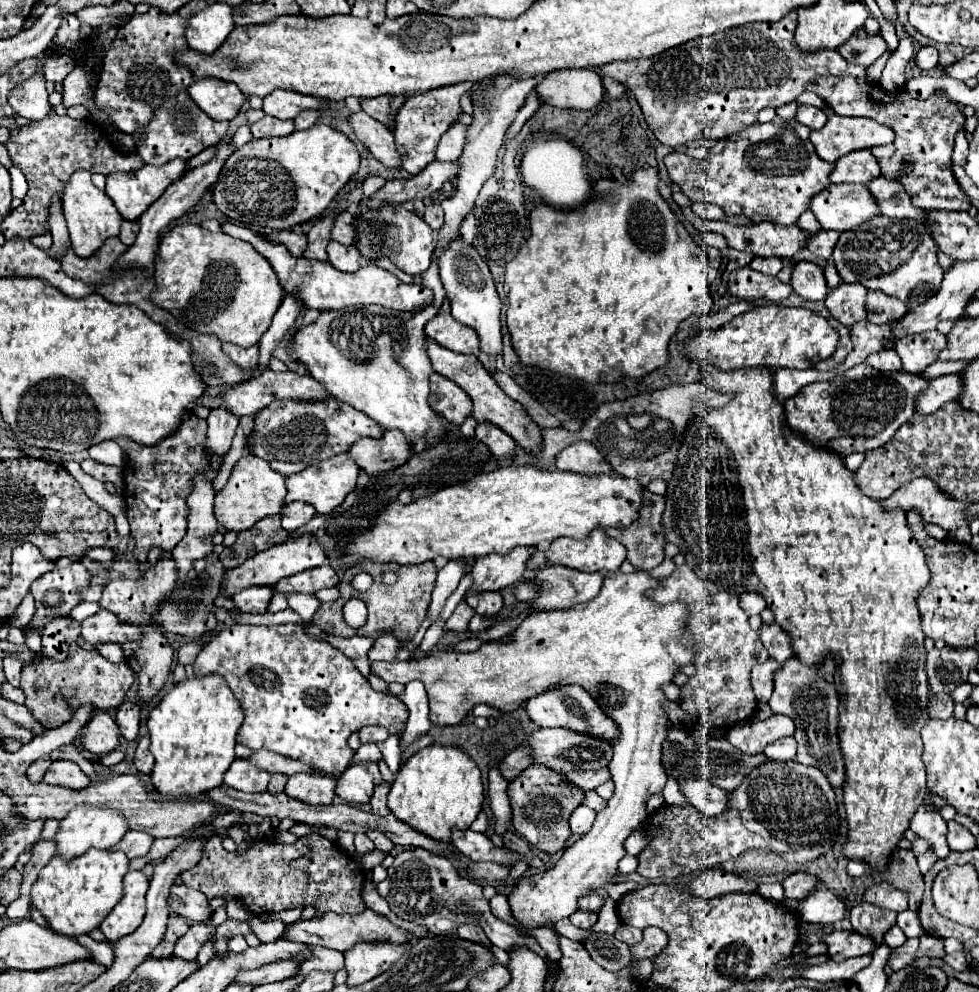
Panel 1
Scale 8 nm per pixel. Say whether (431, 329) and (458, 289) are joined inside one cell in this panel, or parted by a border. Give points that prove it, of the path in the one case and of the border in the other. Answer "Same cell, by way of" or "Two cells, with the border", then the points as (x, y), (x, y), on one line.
Two cells, with the border (446, 298), (450, 301), (452, 316), (460, 324), (465, 324), (478, 333), (482, 356)

